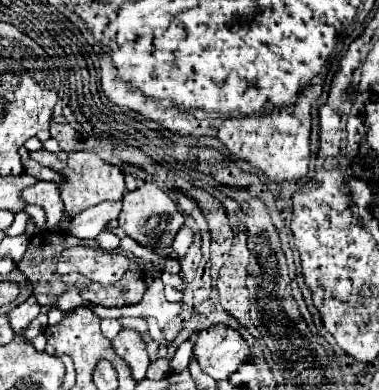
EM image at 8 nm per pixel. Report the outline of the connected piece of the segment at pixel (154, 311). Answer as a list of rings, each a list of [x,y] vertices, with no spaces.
[[[155,279],[153,287],[147,289],[145,297],[141,303],[129,307],[119,307],[119,317],[155,317],[159,321],[159,327],[165,329],[167,323],[171,323],[181,311],[183,311],[182,302],[169,302],[163,295],[163,283],[161,279]]]

